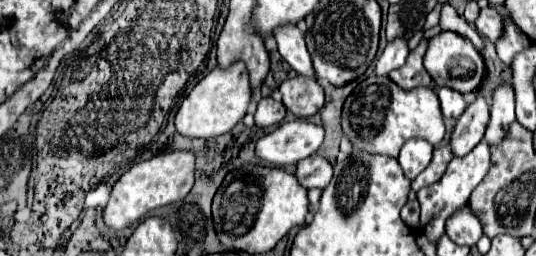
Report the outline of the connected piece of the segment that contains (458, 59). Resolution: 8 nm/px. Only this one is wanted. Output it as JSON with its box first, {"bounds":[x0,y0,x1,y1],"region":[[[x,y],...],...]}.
{"bounds":[424,31,484,95],"region":[[[442,31],[440,35],[430,39],[428,51],[424,55],[424,67],[438,87],[452,87],[454,91],[460,91],[462,95],[476,91],[484,77],[482,55],[474,49],[474,45],[468,39],[464,39],[452,31]]]}

